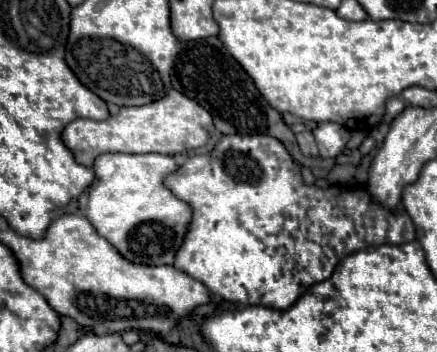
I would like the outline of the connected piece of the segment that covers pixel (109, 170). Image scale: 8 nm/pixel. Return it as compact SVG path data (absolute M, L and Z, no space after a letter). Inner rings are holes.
M102 154L94 162L96 180L78 198L80 210L96 228L96 232L104 236L112 246L116 246L124 258L136 264L150 264L150 266L172 264L192 220L192 208L186 202L178 200L164 186L166 176L178 172L178 168L180 166L170 154Z

